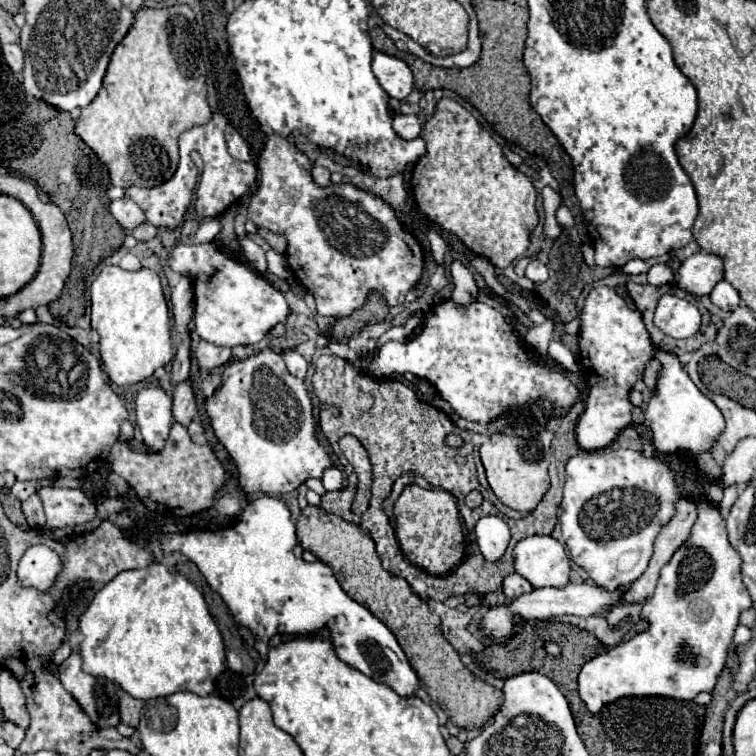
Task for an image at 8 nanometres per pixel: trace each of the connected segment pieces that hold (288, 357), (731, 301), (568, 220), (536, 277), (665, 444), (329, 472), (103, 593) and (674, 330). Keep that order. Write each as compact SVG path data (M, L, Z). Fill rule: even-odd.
M284 352L282 354L284 362L288 364L288 372L300 380L306 378L306 370L308 370L308 364L306 360L300 356L300 354L294 354L294 352Z
M726 280L718 282L710 294L710 300L720 308L720 310L736 310L740 306L740 296L738 292L732 288L732 284L728 284Z
M560 206L560 208L556 210L556 220L558 220L558 224L560 224L562 228L574 226L574 216L572 216L572 212L570 212L566 206Z
M534 260L534 262L530 262L528 268L526 268L526 276L528 276L530 280L534 280L534 282L544 282L544 280L548 278L548 268L546 268L544 262Z
M658 352L656 360L662 362L656 394L646 402L644 424L652 430L652 444L659 453L689 452L698 455L710 452L716 438L724 432L724 416L718 406L704 396L682 368L680 360L670 352Z
M336 466L326 468L324 476L320 480L322 480L322 484L324 484L326 490L340 490L342 488L342 472Z
M154 562L140 570L124 570L108 582L82 614L78 622L84 640L80 644L82 668L92 676L102 676L122 686L130 696L140 700L160 698L180 690L190 690L198 696L214 692L214 682L224 670L226 652L220 630L212 620L204 596L176 570Z
M664 294L662 300L668 300L668 310L666 308L656 310L656 316L662 314L662 320L656 322L656 326L664 324L664 318L666 318L666 312L668 312L668 328L662 330L662 332L666 332L668 336L674 336L674 338L694 336L700 328L698 308L694 304L690 304L688 300L682 300L682 298L672 296L672 294Z

